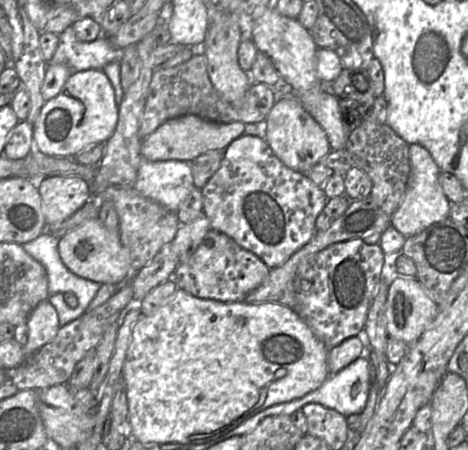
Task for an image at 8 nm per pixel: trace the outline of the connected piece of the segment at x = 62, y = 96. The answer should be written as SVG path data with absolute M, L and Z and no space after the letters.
M103 70L73 72L61 92L45 102L33 123L34 148L47 156L75 157L80 152L106 143L118 122L114 88Z

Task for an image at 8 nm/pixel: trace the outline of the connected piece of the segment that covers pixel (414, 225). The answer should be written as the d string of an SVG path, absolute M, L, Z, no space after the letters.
M409 144L410 174L404 197L391 216L391 226L403 236L419 234L434 223L450 217L452 203L445 196L440 183L441 170L431 154L420 144Z

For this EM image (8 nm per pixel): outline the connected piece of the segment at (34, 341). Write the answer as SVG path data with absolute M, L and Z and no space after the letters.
M48 300L40 303L30 313L26 324L28 338L23 346L24 359L51 342L61 327L57 310Z

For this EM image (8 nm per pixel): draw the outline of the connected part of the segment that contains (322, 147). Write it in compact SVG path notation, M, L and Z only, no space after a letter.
M279 97L266 118L266 142L276 157L295 172L306 174L331 151L328 137L320 124L295 97Z

